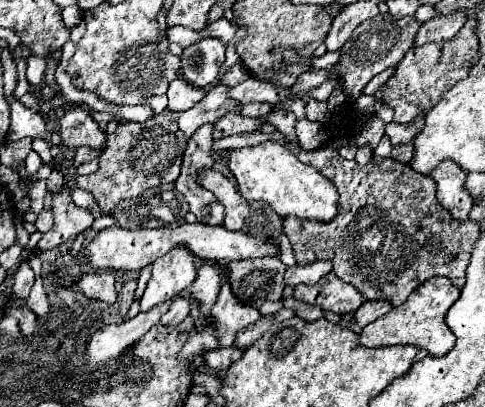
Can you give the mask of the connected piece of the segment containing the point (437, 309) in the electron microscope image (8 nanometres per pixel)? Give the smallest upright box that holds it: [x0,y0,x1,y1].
[359,276,461,356]

